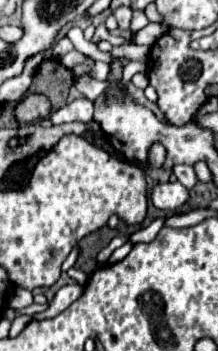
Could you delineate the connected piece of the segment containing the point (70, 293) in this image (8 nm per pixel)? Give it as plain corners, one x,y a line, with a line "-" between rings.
70,284
70,286
62,286
58,292
56,292
56,296
54,296
54,300
48,304
48,308
44,310
44,312
40,312
40,314
36,314
34,318
36,320
44,320
44,318
54,318
56,314
60,314
62,310
66,310
74,300
78,300
80,296
82,296
82,292
84,292
84,288
80,286
80,284

